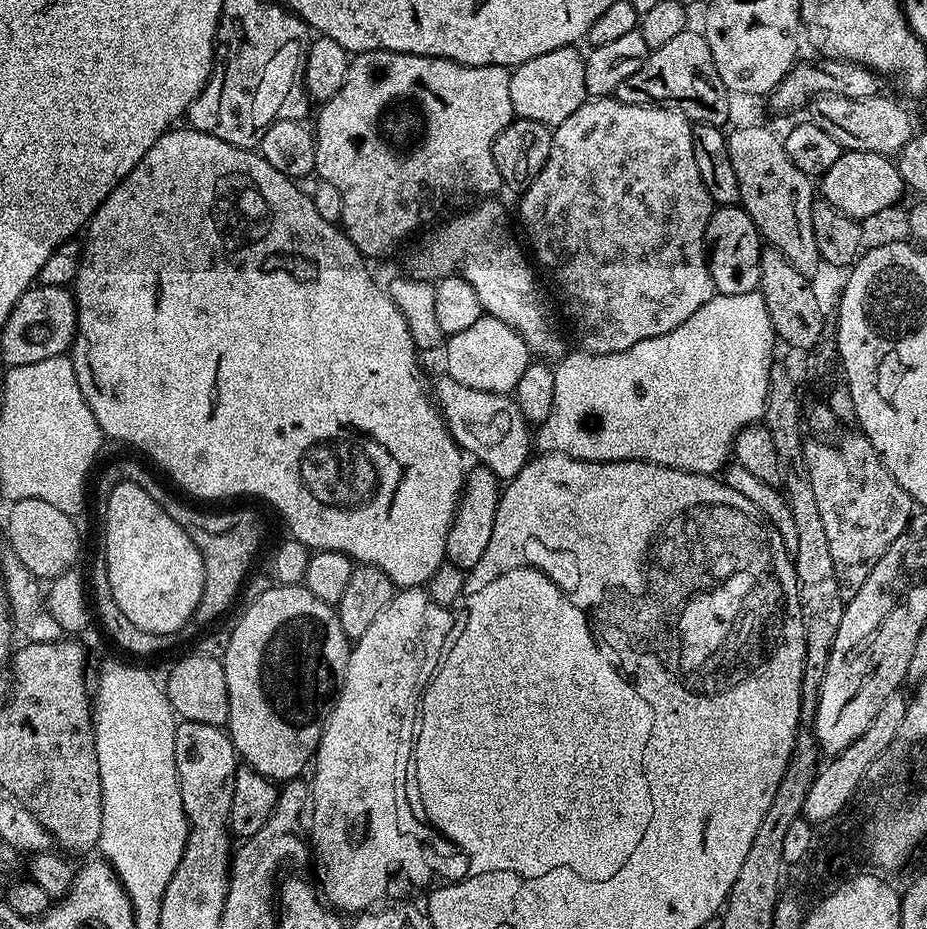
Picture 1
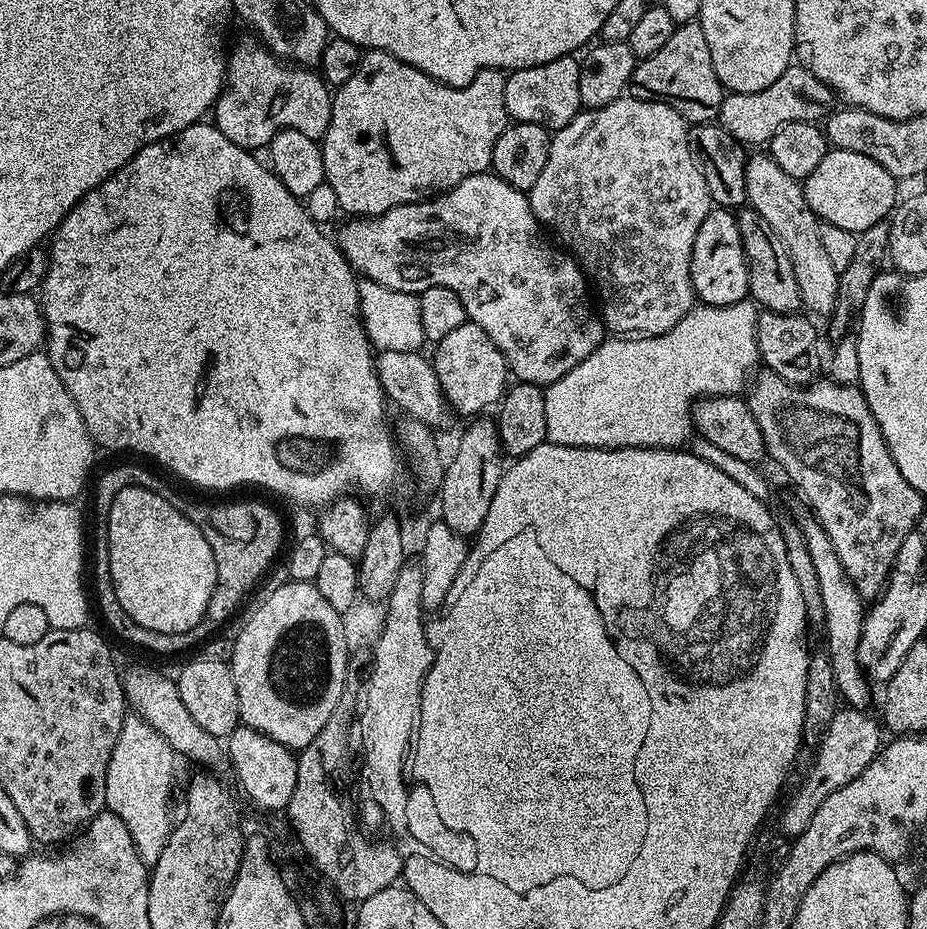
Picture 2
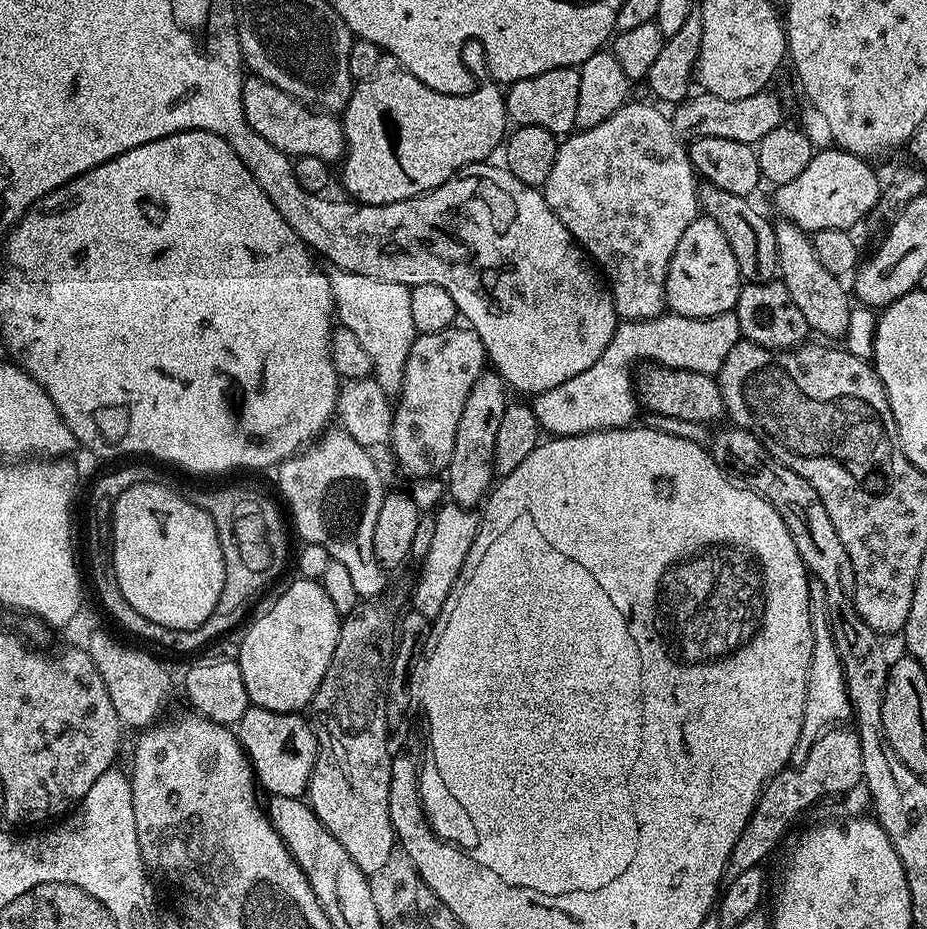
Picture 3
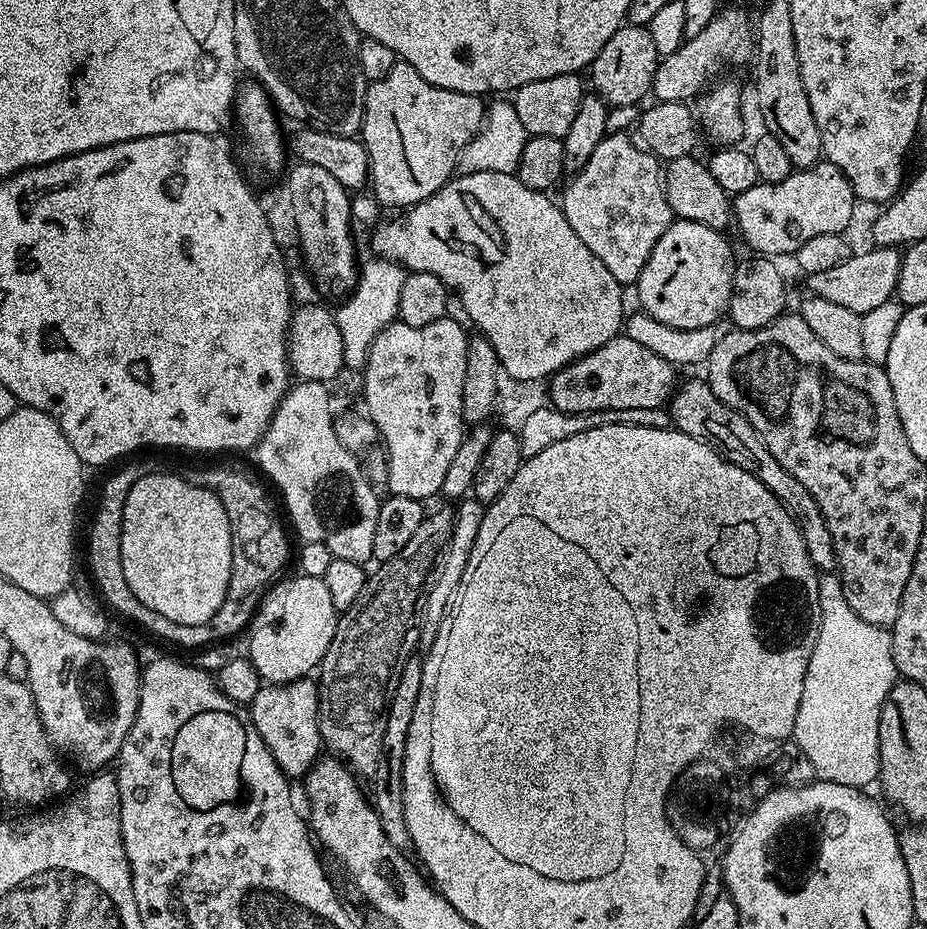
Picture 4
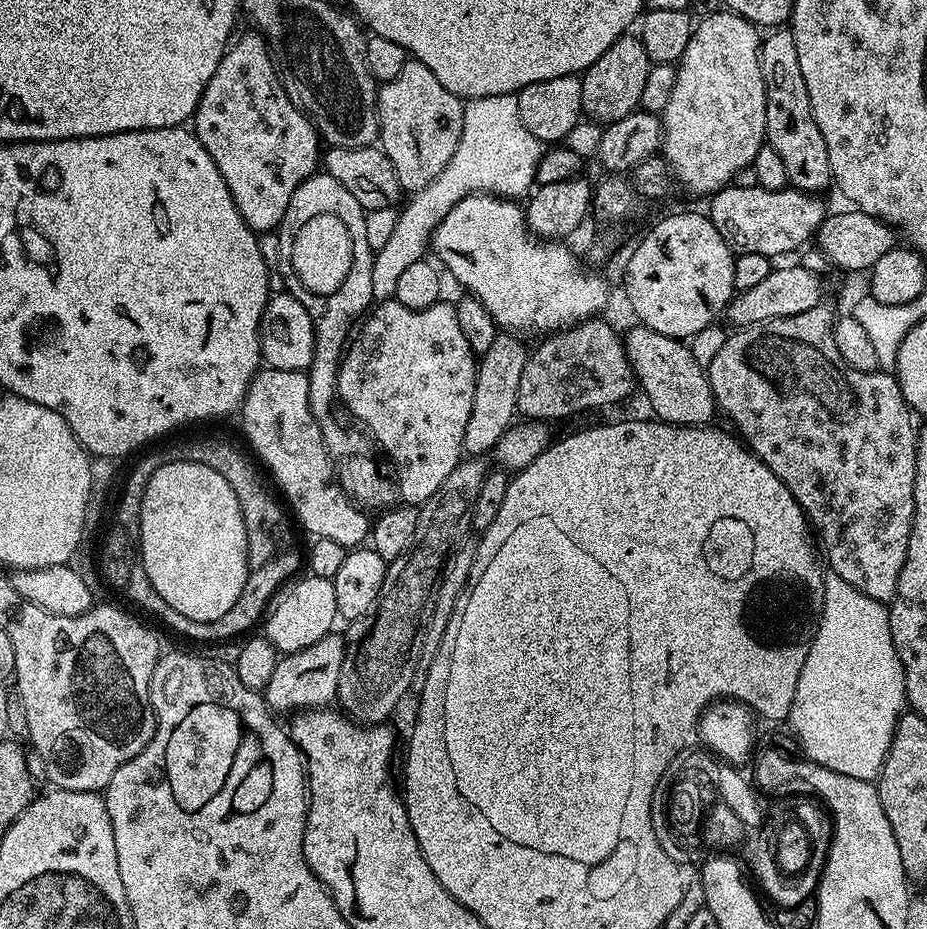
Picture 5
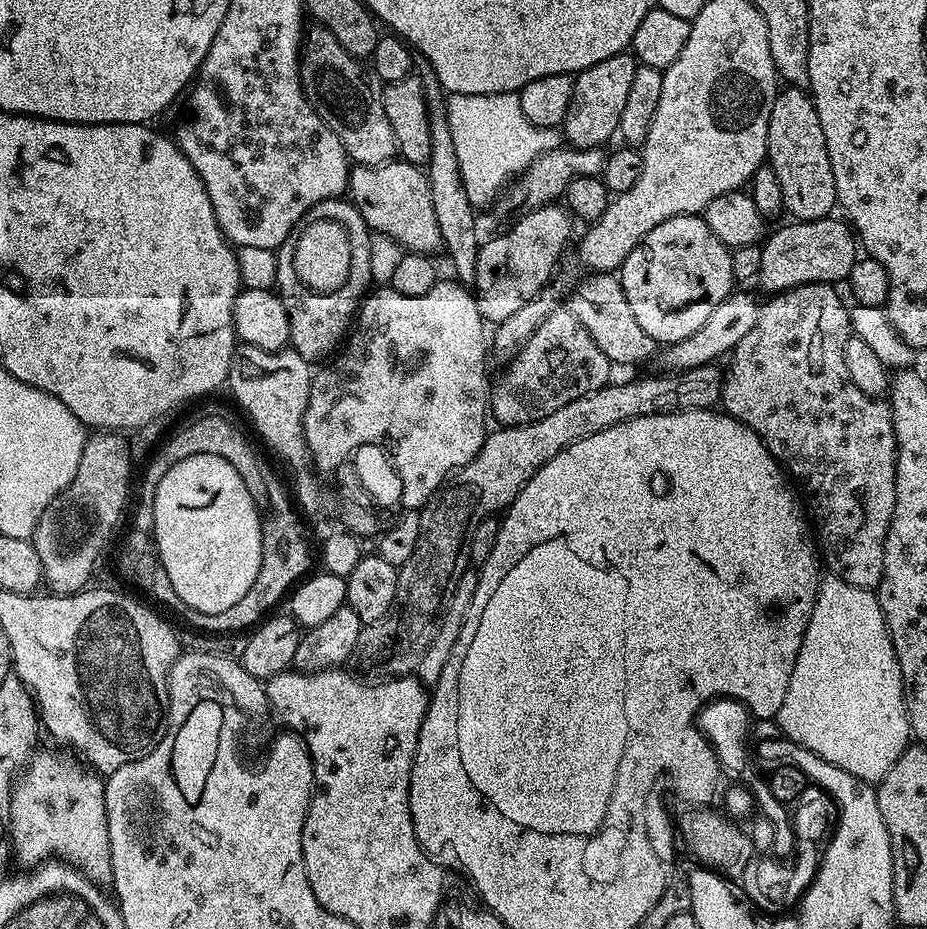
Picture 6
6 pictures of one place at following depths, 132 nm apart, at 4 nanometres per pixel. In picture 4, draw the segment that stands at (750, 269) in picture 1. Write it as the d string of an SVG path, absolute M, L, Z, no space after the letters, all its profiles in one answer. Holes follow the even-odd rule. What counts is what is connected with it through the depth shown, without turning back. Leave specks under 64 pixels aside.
M673 219L666 234L658 238L642 274L636 279L634 291L640 299L639 307L648 315L658 318L658 322L666 322L666 326L674 326L678 330L698 330L717 323L729 311L737 266L737 261L732 260L732 248L726 237L724 232L702 226L702 222Z

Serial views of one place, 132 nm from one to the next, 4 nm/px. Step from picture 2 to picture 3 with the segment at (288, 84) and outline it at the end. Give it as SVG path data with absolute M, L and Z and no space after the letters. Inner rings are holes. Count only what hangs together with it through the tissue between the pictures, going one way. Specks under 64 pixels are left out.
M249 75L242 90L242 110L254 134L262 134L270 146L282 150L289 158L309 156L329 162L339 161L346 151L344 125L335 115L321 112L290 94L278 90L270 82Z

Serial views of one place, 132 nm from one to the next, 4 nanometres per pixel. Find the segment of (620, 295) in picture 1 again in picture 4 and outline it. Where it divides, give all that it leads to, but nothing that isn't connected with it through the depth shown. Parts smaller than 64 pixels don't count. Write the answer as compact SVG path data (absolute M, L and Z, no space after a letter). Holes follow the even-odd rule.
M615 132L598 142L586 166L582 166L582 170L563 185L564 197L559 197L558 203L564 210L566 222L570 222L570 230L574 230L574 234L578 234L578 238L590 246L591 252L602 261L602 266L606 266L606 270L610 270L610 274L614 274L622 286L632 286L642 274L658 238L666 234L674 217L670 202L666 202L661 161L641 148L631 135L628 137Z

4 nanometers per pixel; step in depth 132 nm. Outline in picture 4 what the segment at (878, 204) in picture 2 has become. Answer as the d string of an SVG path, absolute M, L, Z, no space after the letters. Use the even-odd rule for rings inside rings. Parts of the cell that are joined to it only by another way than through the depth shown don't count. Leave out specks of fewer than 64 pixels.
M821 162L803 170L794 170L782 182L765 184L757 182L750 190L737 192L734 196L732 215L734 226L740 230L740 236L753 248L753 253L761 257L779 258L791 257L799 248L806 246L810 238L819 236L835 236L843 233L844 227L852 220L852 211L858 207L856 196L852 192L850 182L838 170L838 166Z

